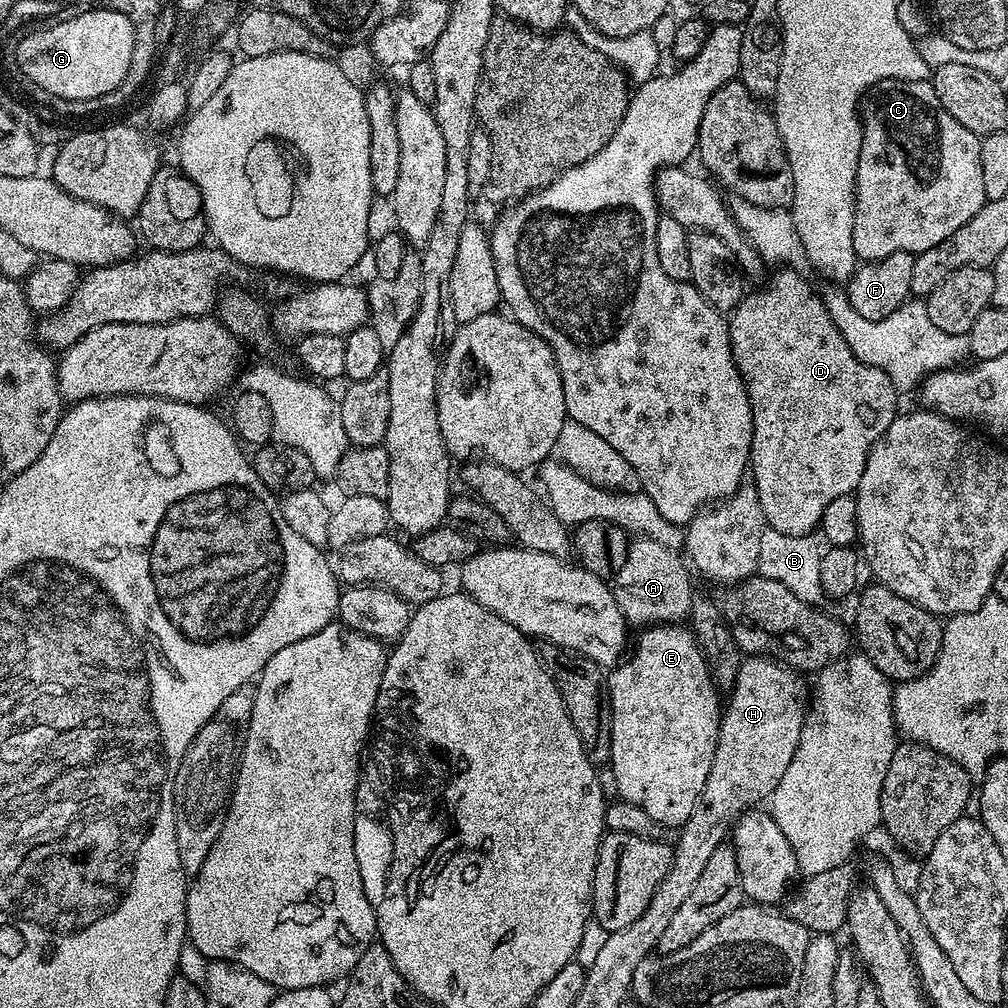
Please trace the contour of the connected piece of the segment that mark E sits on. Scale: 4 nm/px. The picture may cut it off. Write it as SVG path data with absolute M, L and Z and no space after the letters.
M669 622L653 624L641 632L644 633L637 640L635 637L631 645L630 655L611 669L606 680L608 700L612 703L610 769L620 791L617 793L623 799L642 806L642 810L665 829L676 830L690 818L690 810L694 810L694 802L698 802L698 794L702 794L702 786L706 786L706 774L710 774L710 762L714 762L720 733L722 696L712 681L691 627Z

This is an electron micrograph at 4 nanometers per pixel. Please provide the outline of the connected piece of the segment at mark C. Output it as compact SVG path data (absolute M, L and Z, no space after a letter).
M890 80L875 90L869 91L862 104L862 123L864 125L864 137L862 138L862 150L858 158L858 174L856 175L856 217L854 218L854 250L857 261L871 262L890 258L890 254L899 252L925 252L930 246L938 246L938 242L946 242L954 230L959 230L982 210L986 202L984 187L982 186L982 154L980 153L981 137L974 135L958 118L954 118L938 102L938 94L934 86L928 80Z

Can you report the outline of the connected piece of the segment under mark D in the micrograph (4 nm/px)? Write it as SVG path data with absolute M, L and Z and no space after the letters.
M787 266L781 267L768 280L765 288L760 288L757 292L749 291L736 311L731 313L727 321L728 337L732 343L732 353L734 362L740 371L740 377L744 379L744 385L750 398L752 407L752 455L750 457L750 480L756 486L758 502L762 502L762 514L767 527L780 531L784 535L806 536L815 533L820 526L822 510L833 498L839 496L851 496L856 491L858 482L862 478L862 470L866 470L866 458L876 437L886 434L890 422L898 414L896 399L898 393L896 387L886 378L882 370L874 366L866 366L852 353L850 346L846 346L846 338L838 334L838 326L834 326L834 318L826 310L821 293L815 292L806 281L800 277L799 271Z

